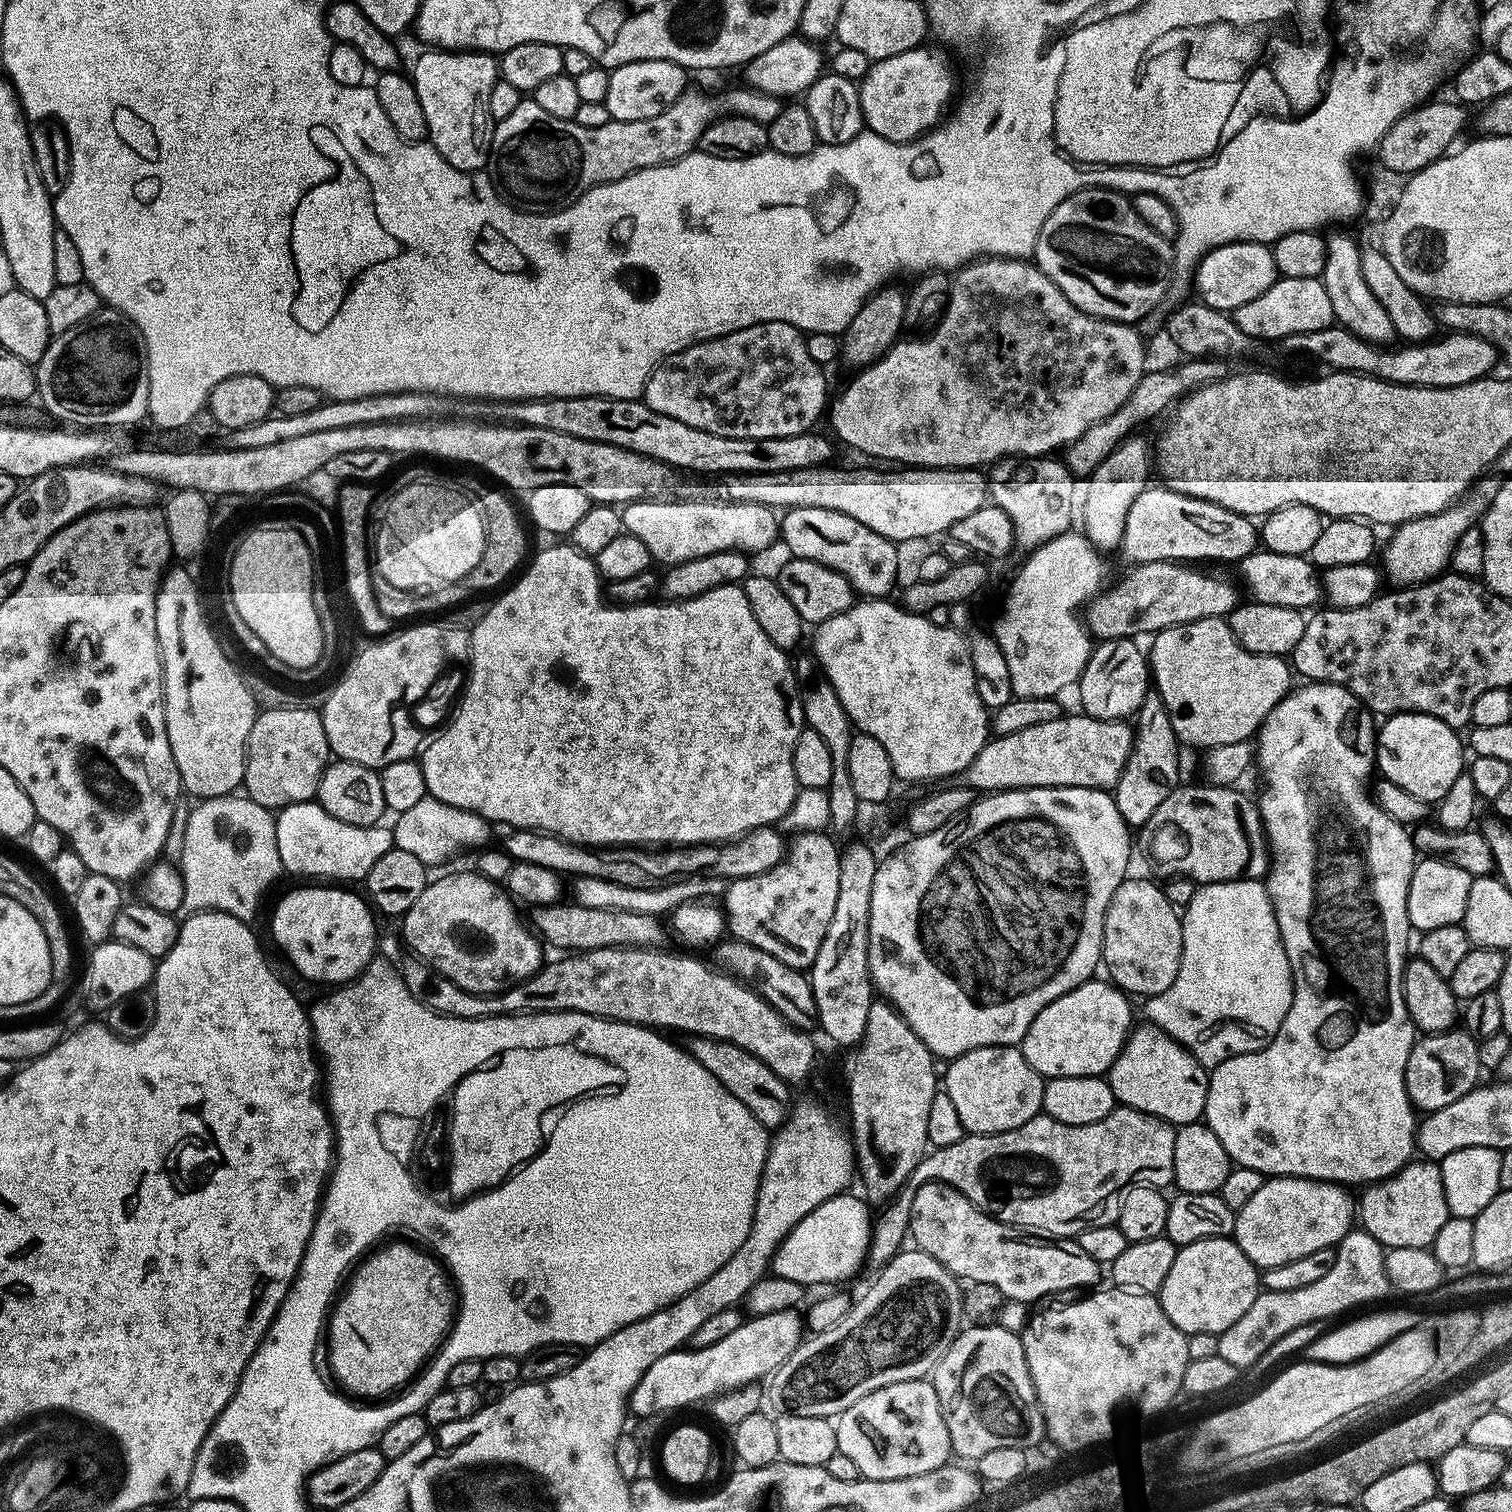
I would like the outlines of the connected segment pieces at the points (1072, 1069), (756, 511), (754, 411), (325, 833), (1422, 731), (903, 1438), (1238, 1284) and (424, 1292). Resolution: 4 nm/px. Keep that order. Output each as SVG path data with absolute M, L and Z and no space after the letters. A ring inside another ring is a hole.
M1093 978L1086 986L1070 990L1062 998L1050 1002L1050 1006L1046 1006L1040 1011L1038 1018L1030 1022L1030 1030L1026 1030L1022 1041L1022 1051L1026 1062L1039 1076L1045 1078L1054 1076L1103 1077L1112 1067L1113 1062L1120 1057L1120 1052L1128 1040L1128 1033L1134 1027L1132 1004L1128 1001L1131 999L1115 984L1107 979L1104 980Z
M664 498L633 500L623 505L622 528L625 533L641 542L646 542L646 550L650 550L653 561L664 563L664 566L675 566L682 562L690 562L694 558L702 558L715 552L764 552L778 540L778 516L773 509L764 508L760 504L742 504L739 502L719 502L707 504L704 500L688 500L685 504L667 504Z
M775 320L769 324L751 324L717 340L702 340L691 344L684 352L676 353L653 372L644 387L642 400L658 414L714 436L734 440L790 438L813 431L817 427L816 419L823 412L825 415L829 400L824 372L825 369L812 361L807 353L805 337L789 324Z
M288 802L275 813L276 817L276 841L278 842L278 854L281 865L292 872L301 872L304 876L333 876L333 881L348 882L353 876L354 879L363 881L372 873L372 867L389 851L390 836L380 826L357 826L347 824L339 820L337 816L328 813L319 802L312 804L300 804L304 802Z
M1397 712L1385 720L1388 721L1379 725L1376 734L1376 768L1380 772L1379 775L1385 780L1394 782L1394 786L1406 790L1406 794L1414 798L1429 802L1441 801L1466 768L1465 745L1462 740L1460 745L1460 740L1456 737L1459 736L1457 729L1450 727L1446 721L1438 719L1437 716L1425 712Z
M931 1379L907 1380L894 1382L894 1386L882 1386L854 1402L845 1412L834 1420L839 1455L850 1458L858 1466L861 1477L865 1480L889 1480L890 1478L914 1478L916 1474L926 1474L938 1470L949 1463L950 1445L944 1426L942 1396L932 1385Z
M1223 1236L1177 1247L1170 1274L1166 1274L1166 1282L1162 1282L1158 1299L1166 1318L1170 1318L1185 1336L1219 1336L1254 1306L1254 1298L1261 1291L1262 1276L1256 1265L1246 1258L1235 1239Z
M385 1243L383 1246L377 1247L371 1254L365 1255L362 1267L359 1269L359 1272L361 1271L360 1280L354 1281L352 1285L349 1283L343 1289L342 1295L335 1301L334 1307L331 1309L330 1319L326 1324L326 1348L328 1344L330 1366L335 1376L344 1384L345 1391L348 1391L351 1395L358 1395L355 1397L368 1400L383 1397L409 1383L411 1381L409 1380L410 1376L421 1366L422 1362L425 1363L439 1349L436 1347L439 1344L441 1346L454 1320L454 1288L450 1283L450 1276L445 1265L435 1255L429 1254L427 1256L422 1249L415 1248L412 1244L387 1244Z

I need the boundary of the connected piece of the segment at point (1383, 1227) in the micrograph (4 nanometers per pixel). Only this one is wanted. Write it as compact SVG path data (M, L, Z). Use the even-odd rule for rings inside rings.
M1420 1158L1409 1162L1396 1175L1375 1186L1365 1187L1363 1192L1364 1197L1358 1200L1359 1223L1361 1220L1363 1231L1383 1244L1385 1249L1428 1248L1450 1219L1440 1165L1431 1160Z

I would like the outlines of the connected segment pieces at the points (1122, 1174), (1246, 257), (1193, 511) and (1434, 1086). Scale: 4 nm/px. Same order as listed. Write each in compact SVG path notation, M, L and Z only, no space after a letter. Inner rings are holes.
M1117 1106L1113 1112L1110 1114L1106 1114L1106 1118L1102 1118L1102 1122L1090 1122L1086 1126L1070 1126L1069 1124L1063 1124L1062 1122L1058 1122L1054 1118L1050 1118L1049 1116L1045 1116L1043 1114L1039 1116L1035 1116L1030 1122L1026 1122L1022 1126L1018 1126L1014 1130L1010 1130L1009 1132L996 1132L992 1136L981 1136L979 1134L966 1134L962 1137L958 1142L954 1142L954 1146L946 1146L945 1148L932 1148L924 1157L922 1158L922 1162L918 1162L918 1166L914 1166L914 1170L910 1174L910 1178L907 1180L905 1184L900 1187L899 1192L896 1193L895 1196L892 1197L891 1200L887 1201L886 1207L888 1208L884 1212L884 1217L877 1219L875 1223L872 1225L872 1244L868 1248L868 1257L869 1261L873 1261L876 1263L876 1266L883 1266L888 1263L889 1260L892 1259L893 1256L896 1255L897 1252L901 1251L905 1247L904 1244L904 1236L906 1240L906 1233L908 1232L908 1218L912 1211L912 1203L914 1202L914 1194L919 1190L923 1184L930 1184L933 1181L937 1180L943 1182L945 1184L955 1185L957 1183L956 1176L960 1176L960 1181L958 1181L958 1187L960 1192L966 1197L971 1204L975 1204L977 1208L981 1208L983 1212L988 1213L990 1216L995 1216L996 1219L1000 1220L1003 1224L1010 1224L1015 1226L1020 1230L1035 1230L1037 1233L1043 1234L1048 1238L1074 1238L1081 1232L1082 1230L1090 1230L1094 1226L1110 1226L1111 1224L1116 1224L1120 1218L1120 1211L1122 1210L1122 1206L1124 1205L1124 1193L1128 1191L1130 1188L1158 1188L1161 1190L1167 1189L1167 1184L1171 1185L1174 1181L1174 1138L1176 1137L1176 1128L1173 1125L1169 1124L1167 1120L1159 1120L1157 1116L1151 1116L1150 1114L1146 1114L1145 1112L1140 1112L1136 1108L1126 1108L1123 1106Z
M1233 240L1209 247L1200 263L1195 265L1194 272L1196 272L1196 292L1200 295L1197 296L1199 303L1229 314L1235 313L1236 308L1246 302L1254 302L1254 298L1270 290L1272 283L1278 279L1271 247L1266 244L1255 244L1252 240Z
M1148 488L1136 492L1134 506L1130 506L1130 514L1126 514L1126 526L1122 541L1122 552L1133 561L1133 565L1149 564L1150 562L1196 562L1192 560L1236 560L1243 561L1258 548L1258 528L1247 516L1239 516L1229 512L1217 504L1200 502L1188 508L1189 497L1183 491L1170 492L1164 488Z
M1456 1026L1447 1032L1424 1034L1417 1039L1406 1062L1404 1085L1412 1099L1412 1107L1427 1114L1458 1102L1458 1098L1462 1098L1481 1083L1480 1075L1482 1069L1479 1043L1471 1032Z

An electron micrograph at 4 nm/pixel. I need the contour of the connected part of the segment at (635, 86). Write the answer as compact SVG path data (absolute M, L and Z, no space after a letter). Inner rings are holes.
M639 60L623 64L608 72L608 85L603 107L613 121L638 122L649 120L666 111L686 90L685 69L669 60Z

